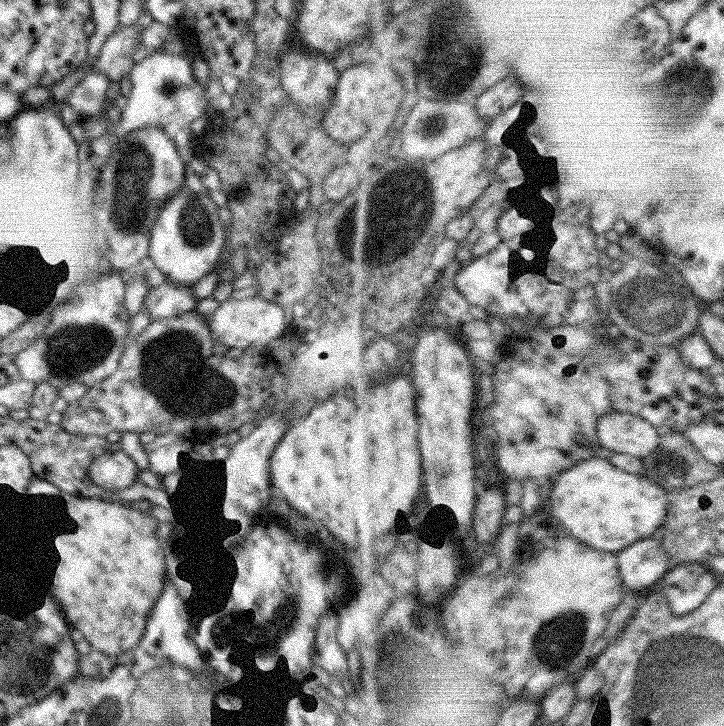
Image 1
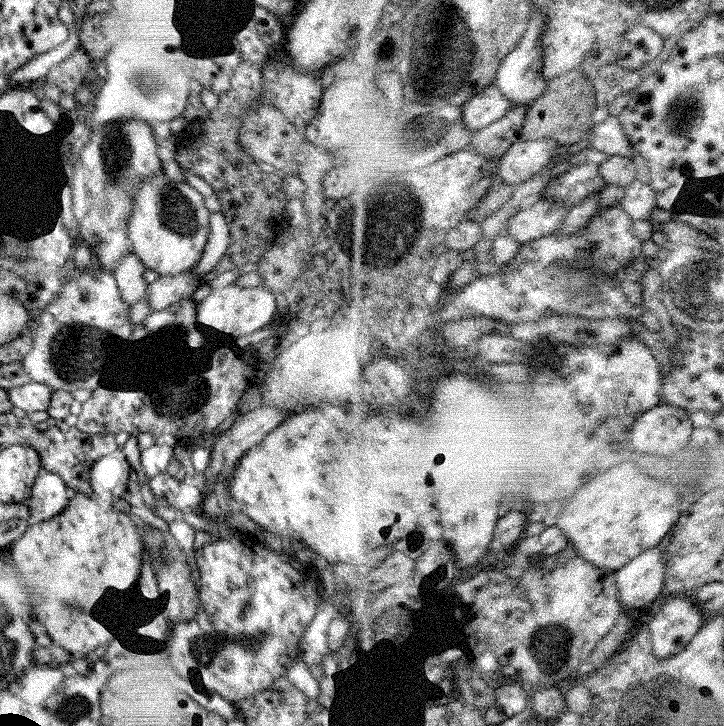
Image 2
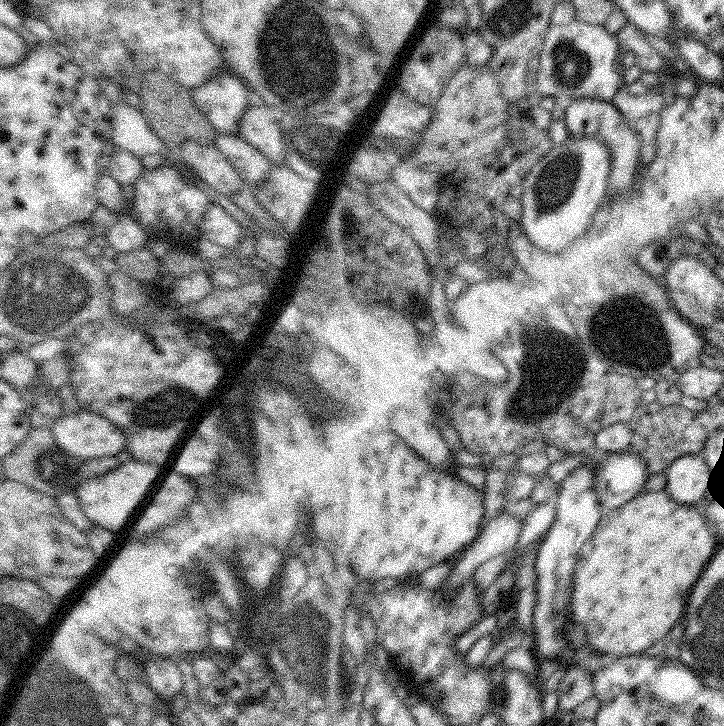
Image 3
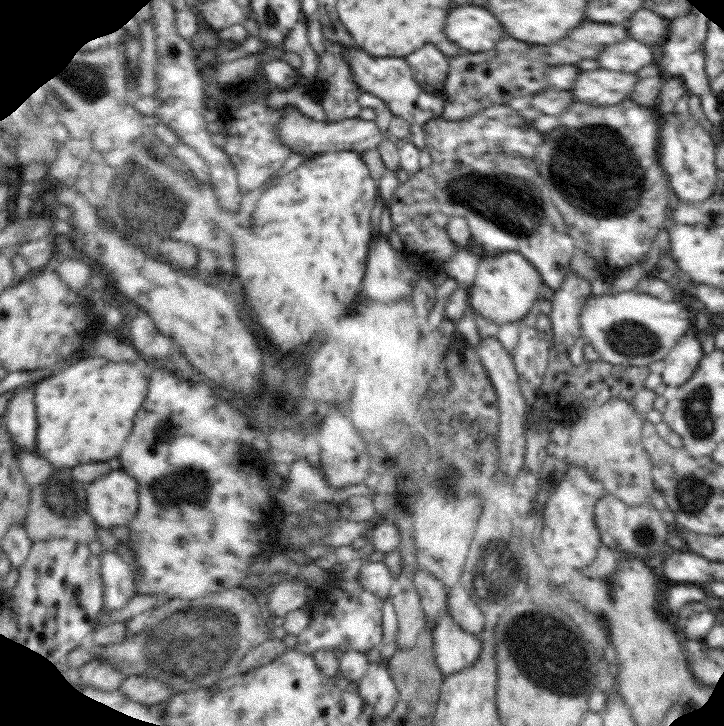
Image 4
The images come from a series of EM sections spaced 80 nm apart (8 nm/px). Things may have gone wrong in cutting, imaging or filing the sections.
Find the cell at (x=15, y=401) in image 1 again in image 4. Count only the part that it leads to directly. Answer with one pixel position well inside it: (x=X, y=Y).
(x=597, y=89)

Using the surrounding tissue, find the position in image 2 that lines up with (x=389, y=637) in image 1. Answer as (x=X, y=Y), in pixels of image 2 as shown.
(x=386, y=617)

